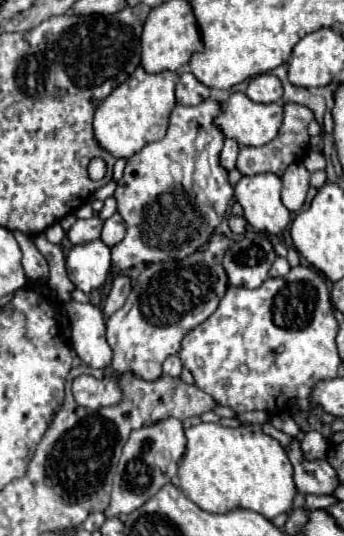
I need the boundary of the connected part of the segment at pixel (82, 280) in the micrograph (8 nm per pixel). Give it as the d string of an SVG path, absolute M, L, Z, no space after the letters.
M93 240L83 246L73 246L67 254L67 274L73 284L91 294L105 286L111 270L111 250L101 240Z

